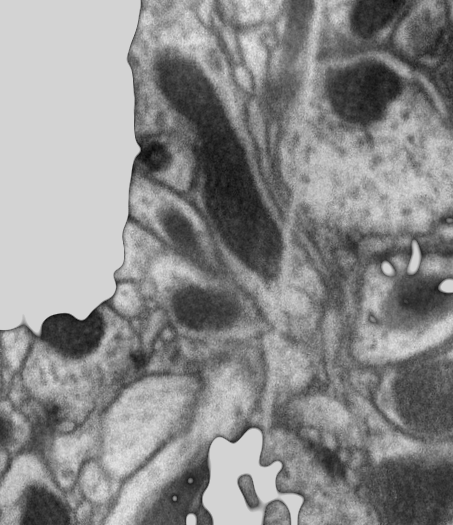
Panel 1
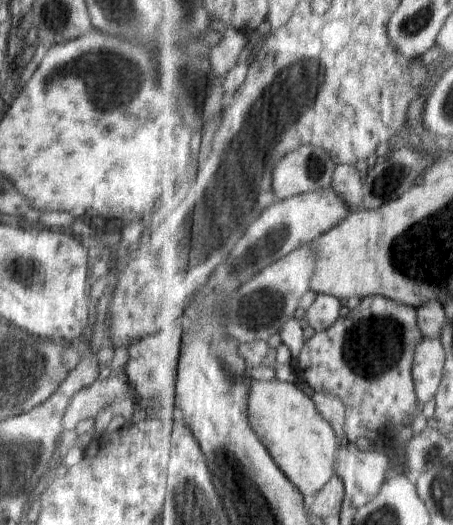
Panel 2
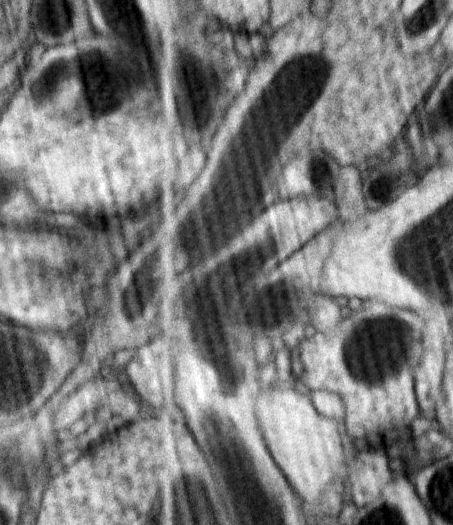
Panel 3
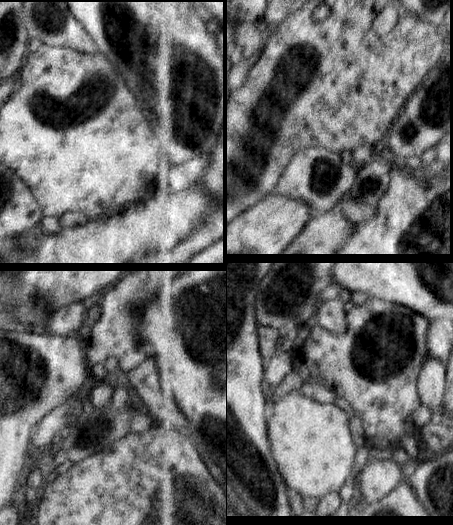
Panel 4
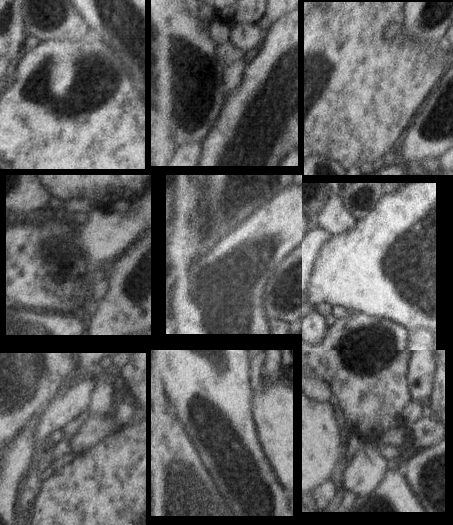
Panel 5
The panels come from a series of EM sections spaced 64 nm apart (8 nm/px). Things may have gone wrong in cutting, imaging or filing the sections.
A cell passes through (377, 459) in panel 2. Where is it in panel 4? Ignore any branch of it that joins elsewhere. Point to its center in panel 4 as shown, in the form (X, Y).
(379, 475)

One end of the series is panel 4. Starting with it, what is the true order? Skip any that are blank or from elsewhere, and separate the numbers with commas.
4, 5, 3, 2, 1

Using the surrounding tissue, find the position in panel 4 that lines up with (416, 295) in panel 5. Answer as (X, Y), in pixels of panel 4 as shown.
(432, 278)

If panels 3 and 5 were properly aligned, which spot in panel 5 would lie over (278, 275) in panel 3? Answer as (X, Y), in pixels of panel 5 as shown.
(292, 259)

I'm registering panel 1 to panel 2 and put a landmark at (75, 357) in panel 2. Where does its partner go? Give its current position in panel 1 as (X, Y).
(364, 375)

